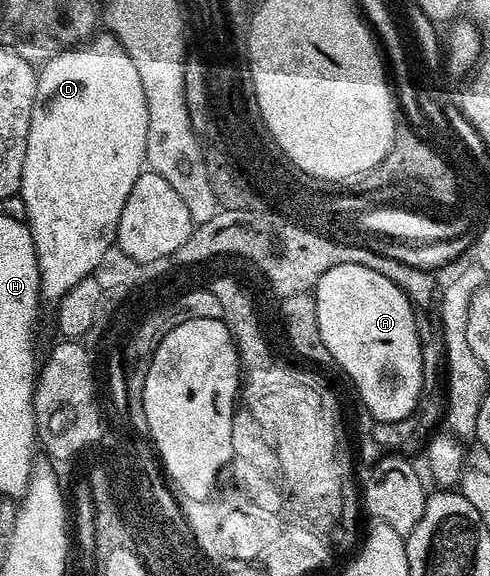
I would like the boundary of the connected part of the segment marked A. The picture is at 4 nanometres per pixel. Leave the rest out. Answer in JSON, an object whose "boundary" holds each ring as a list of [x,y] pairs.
{"boundary":[[[342,263],[334,268],[328,269],[326,273],[317,280],[315,286],[316,310],[317,310],[317,328],[321,334],[322,344],[329,350],[333,363],[336,366],[340,365],[339,373],[352,384],[356,389],[356,394],[360,397],[360,402],[373,414],[373,419],[376,422],[401,422],[406,420],[412,414],[415,414],[421,401],[422,395],[425,393],[424,385],[424,361],[422,360],[422,348],[420,347],[420,337],[416,331],[416,320],[418,317],[417,311],[414,312],[414,303],[408,298],[402,290],[398,289],[395,284],[391,283],[387,278],[379,275],[377,272],[372,272],[369,268],[364,268],[356,263]]]}

